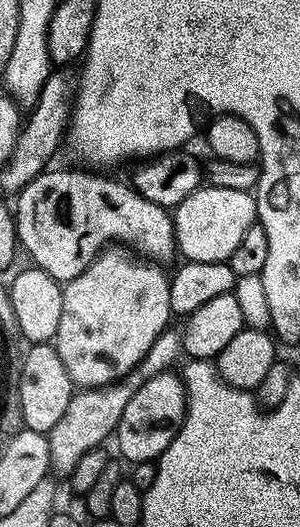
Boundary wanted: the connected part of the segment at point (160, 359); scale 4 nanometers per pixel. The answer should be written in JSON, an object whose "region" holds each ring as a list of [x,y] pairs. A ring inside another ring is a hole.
{"region":[[[167,328],[156,340],[156,344],[152,344],[152,348],[144,356],[144,360],[140,360],[140,364],[134,367],[131,374],[127,374],[125,378],[121,378],[119,382],[114,382],[110,386],[95,386],[93,388],[82,388],[74,395],[74,399],[68,404],[68,409],[64,412],[64,416],[58,423],[56,428],[52,428],[48,435],[50,440],[50,465],[53,473],[68,476],[72,472],[72,468],[76,468],[77,461],[80,456],[84,456],[84,452],[88,452],[92,448],[102,446],[105,438],[117,431],[120,424],[120,416],[124,412],[124,408],[128,404],[128,400],[132,400],[132,396],[145,382],[152,380],[152,376],[163,374],[171,369],[170,366],[177,360],[178,354],[183,353],[182,336],[177,329]]]}

